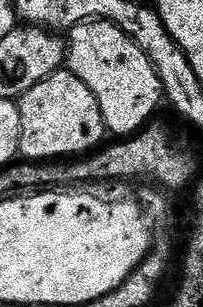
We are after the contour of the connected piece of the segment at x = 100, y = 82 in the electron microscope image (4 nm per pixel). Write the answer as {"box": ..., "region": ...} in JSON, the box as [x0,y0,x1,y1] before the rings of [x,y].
{"box":[65,20,163,138],"region":[[[87,20],[69,29],[65,67],[96,94],[100,114],[115,137],[129,138],[141,132],[151,123],[150,115],[158,103],[163,103],[162,83],[152,62],[148,62],[148,54],[124,30],[107,20]]]}

